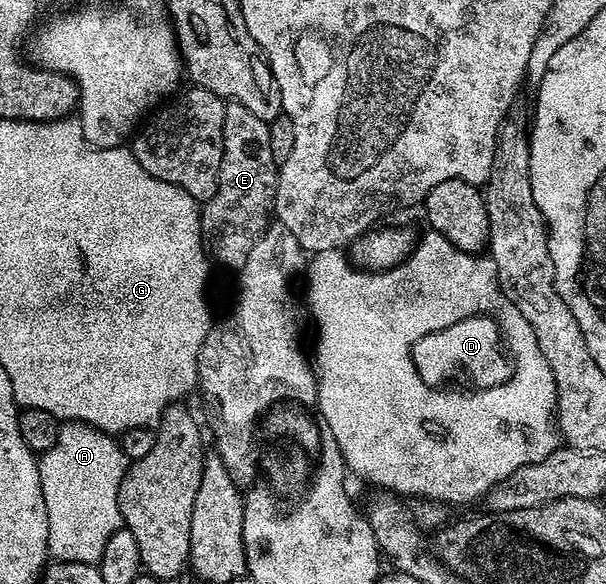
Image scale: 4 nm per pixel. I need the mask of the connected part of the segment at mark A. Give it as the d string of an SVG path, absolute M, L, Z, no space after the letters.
M77 422L59 427L55 444L38 462L48 510L49 555L55 561L97 565L106 537L123 527L118 491L127 467L121 443L111 433Z

